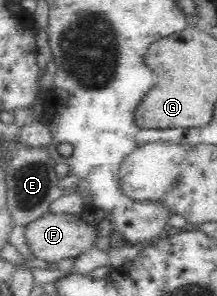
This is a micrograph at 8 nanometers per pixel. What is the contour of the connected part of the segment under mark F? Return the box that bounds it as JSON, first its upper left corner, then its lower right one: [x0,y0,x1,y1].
[21,210,100,266]

